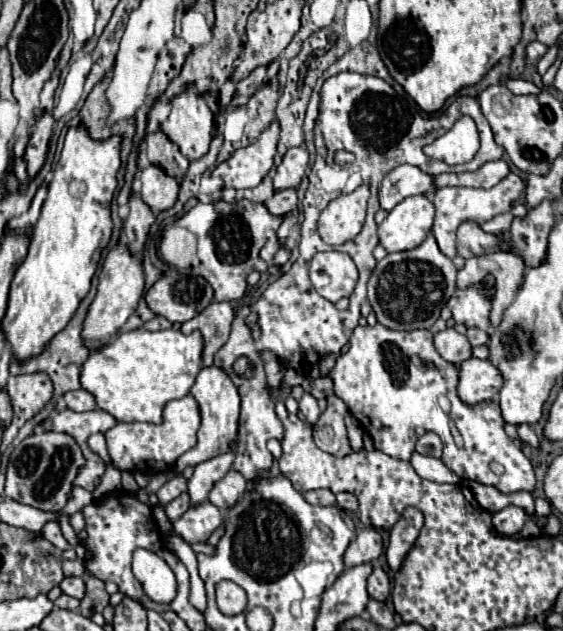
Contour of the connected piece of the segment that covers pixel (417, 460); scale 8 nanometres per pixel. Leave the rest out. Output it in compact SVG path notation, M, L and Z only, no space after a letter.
M412 453L412 457L410 457L410 463L414 469L416 469L416 473L420 475L420 477L424 477L424 479L430 481L436 481L436 483L448 483L448 484L461 484L462 479L456 475L456 473L452 473L440 458L435 458L426 455L420 455L420 453Z

